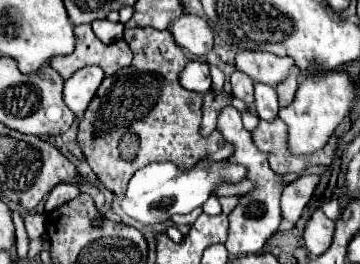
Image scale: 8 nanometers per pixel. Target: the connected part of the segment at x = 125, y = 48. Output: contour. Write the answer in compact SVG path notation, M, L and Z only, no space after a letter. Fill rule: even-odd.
M83 24L83 26L75 26L75 42L77 42L77 44L75 44L75 50L73 50L69 56L53 56L53 60L49 62L51 68L55 68L65 80L67 80L73 72L77 72L79 68L85 68L85 66L91 66L91 64L103 68L105 76L113 76L117 70L129 66L131 60L133 60L133 52L131 52L131 48L129 48L129 44L127 44L125 40L117 40L117 42L113 42L113 44L103 44L103 42L93 34L91 26L85 26L85 24Z

